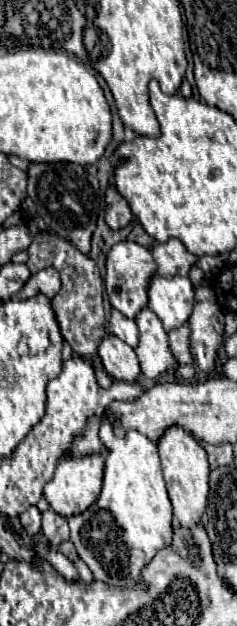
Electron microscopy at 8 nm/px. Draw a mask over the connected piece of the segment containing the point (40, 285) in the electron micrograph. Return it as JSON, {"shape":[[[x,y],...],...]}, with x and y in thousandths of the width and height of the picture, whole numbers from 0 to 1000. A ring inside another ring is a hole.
{"shape":[[[190,427],[181,433],[122,442],[105,458],[89,462],[89,478],[148,474],[156,468],[190,468],[207,478],[224,478],[249,468],[249,462],[257,462],[249,436],[232,433],[232,427]]]}

